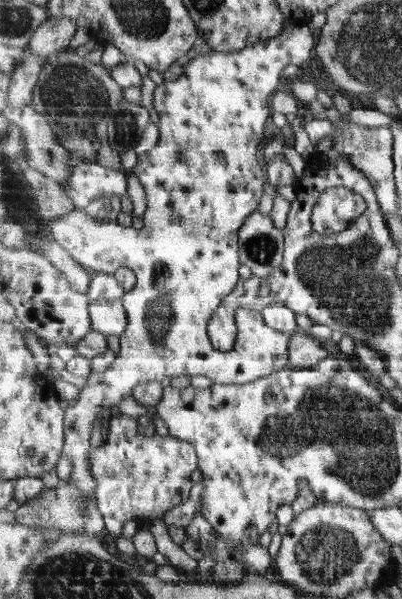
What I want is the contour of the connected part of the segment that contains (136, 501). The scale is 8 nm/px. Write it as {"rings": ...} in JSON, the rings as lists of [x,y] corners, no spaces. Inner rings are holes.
{"rings":[[[116,413],[111,415],[104,429],[108,429],[108,438],[103,440],[101,446],[92,449],[88,458],[90,458],[90,472],[97,482],[96,492],[100,513],[104,515],[106,522],[106,540],[112,541],[122,536],[122,526],[125,522],[131,520],[150,528],[152,520],[162,519],[168,510],[184,504],[190,498],[192,474],[198,470],[199,454],[194,444],[170,434],[146,437],[143,432],[139,432],[139,419],[128,414],[120,413],[120,420]]]}

